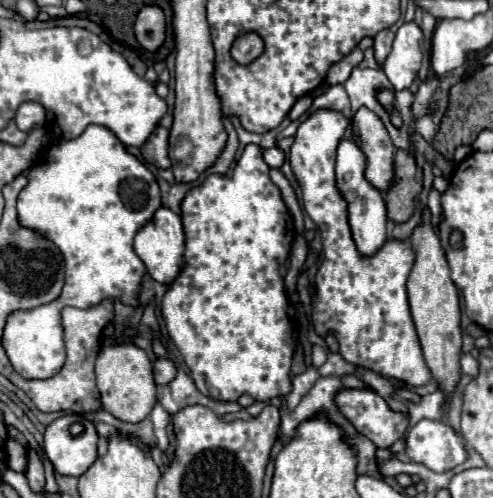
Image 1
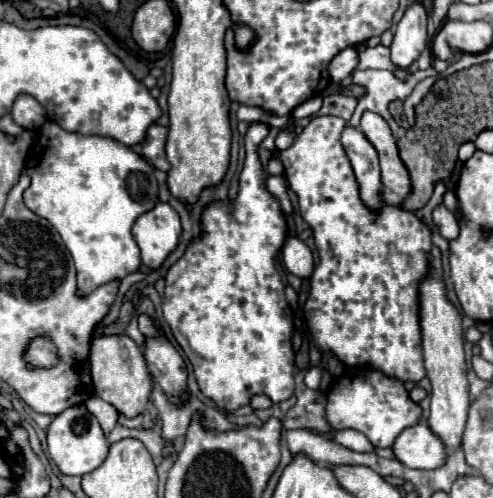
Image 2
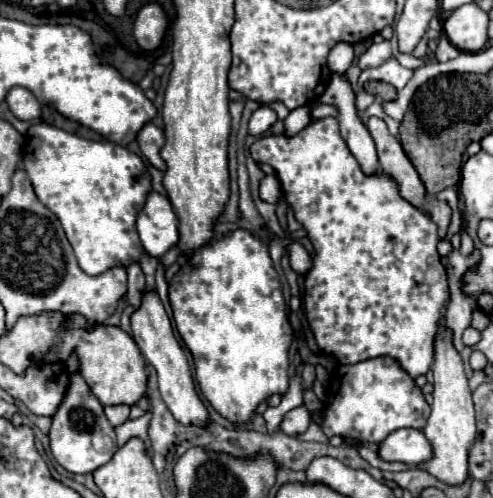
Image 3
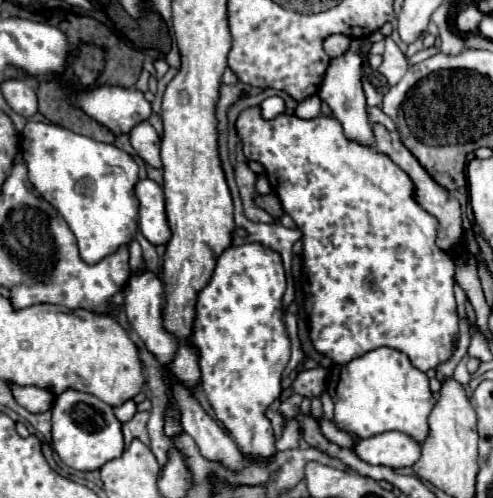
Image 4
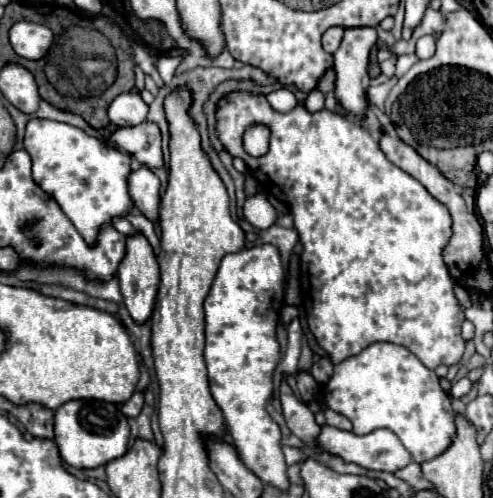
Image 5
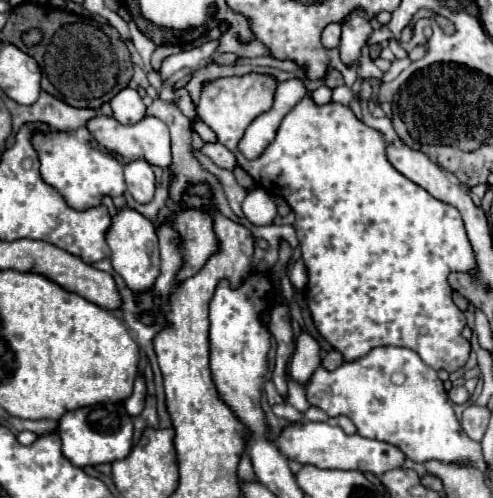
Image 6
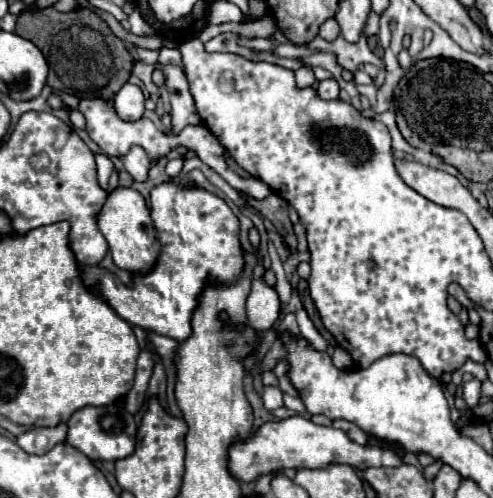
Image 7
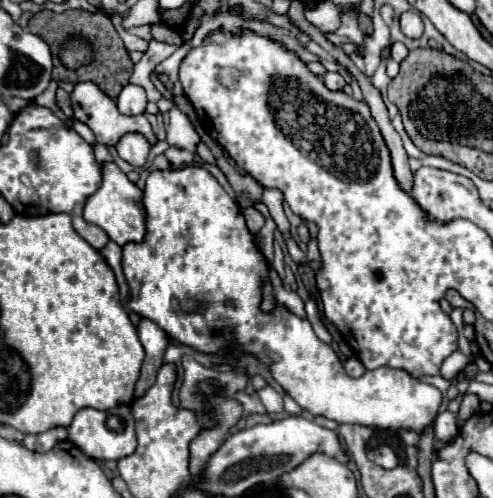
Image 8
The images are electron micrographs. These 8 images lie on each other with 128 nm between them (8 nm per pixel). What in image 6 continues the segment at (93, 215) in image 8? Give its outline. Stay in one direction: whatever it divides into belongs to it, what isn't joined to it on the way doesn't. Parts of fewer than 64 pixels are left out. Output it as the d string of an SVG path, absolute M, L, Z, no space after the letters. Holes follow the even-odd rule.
M130 208L120 210L112 218L112 226L108 230L108 244L112 250L112 266L124 278L126 286L134 292L134 296L150 292L156 282L156 276L160 274L158 238L152 222L142 214L138 214L136 210L130 210Z

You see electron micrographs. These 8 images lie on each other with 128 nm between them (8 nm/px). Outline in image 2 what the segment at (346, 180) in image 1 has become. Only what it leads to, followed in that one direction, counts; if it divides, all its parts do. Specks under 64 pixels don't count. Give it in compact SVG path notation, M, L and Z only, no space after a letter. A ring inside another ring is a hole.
M346 126L342 132L342 146L360 186L360 198L364 206L378 212L384 208L384 198L380 188L380 166L376 150L366 140L366 136L352 126Z

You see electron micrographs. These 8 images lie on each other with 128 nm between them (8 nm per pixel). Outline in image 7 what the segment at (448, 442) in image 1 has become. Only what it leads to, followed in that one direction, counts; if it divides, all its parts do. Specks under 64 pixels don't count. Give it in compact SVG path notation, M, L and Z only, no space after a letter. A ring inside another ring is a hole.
M292 416L280 422L266 422L252 438L236 442L230 448L230 472L240 482L252 482L262 474L276 474L284 468L326 468L328 464L350 464L356 470L372 466L400 466L400 456L390 448L360 446L352 442L344 430L318 426L304 416Z

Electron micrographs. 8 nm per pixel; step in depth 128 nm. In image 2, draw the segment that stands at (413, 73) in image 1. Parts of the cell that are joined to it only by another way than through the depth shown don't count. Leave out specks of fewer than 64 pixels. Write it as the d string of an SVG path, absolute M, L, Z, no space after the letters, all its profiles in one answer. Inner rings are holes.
M414 2L398 22L394 42L390 46L390 60L396 68L408 70L426 48L426 18L428 14L422 2Z

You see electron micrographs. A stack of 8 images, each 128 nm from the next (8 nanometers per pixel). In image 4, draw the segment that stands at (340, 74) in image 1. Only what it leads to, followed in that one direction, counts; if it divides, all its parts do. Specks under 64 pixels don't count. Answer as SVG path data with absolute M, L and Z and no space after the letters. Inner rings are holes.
M334 34L324 40L324 50L330 58L342 56L344 52L348 52L348 48L350 48L350 38L344 34Z

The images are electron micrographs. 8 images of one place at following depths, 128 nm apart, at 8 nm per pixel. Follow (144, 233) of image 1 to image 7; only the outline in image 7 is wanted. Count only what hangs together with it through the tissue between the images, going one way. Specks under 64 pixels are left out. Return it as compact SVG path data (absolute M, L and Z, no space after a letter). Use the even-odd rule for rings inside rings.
M132 146L130 152L126 156L122 156L124 168L126 172L136 180L136 182L144 182L148 178L148 170L150 170L150 158L148 154L140 148L140 146Z

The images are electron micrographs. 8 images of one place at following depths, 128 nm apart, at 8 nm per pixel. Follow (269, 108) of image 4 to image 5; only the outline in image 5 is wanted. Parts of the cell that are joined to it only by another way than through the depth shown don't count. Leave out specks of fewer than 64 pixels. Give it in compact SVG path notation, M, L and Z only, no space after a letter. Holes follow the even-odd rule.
M280 88L280 90L272 92L272 94L268 94L266 98L268 98L270 106L272 106L276 112L290 112L290 110L298 104L296 96L294 96L288 88Z

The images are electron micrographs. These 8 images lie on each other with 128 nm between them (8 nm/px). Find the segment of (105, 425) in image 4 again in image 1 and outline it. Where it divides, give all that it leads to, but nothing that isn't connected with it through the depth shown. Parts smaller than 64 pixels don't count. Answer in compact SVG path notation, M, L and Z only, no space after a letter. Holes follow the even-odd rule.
M76 414L56 418L44 432L44 452L46 452L48 460L52 462L54 470L62 476L76 476L76 478L82 476L94 464L94 460L98 456L96 442L98 442L98 434L94 430L94 424ZM76 426L80 426L80 430L76 430Z

